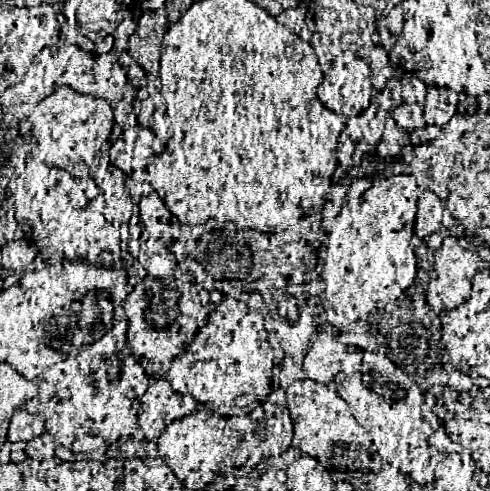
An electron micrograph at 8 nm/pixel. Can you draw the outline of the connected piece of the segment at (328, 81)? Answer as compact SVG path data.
M340 53L316 91L324 107L354 117L368 107L376 89L370 85L368 61L354 53Z

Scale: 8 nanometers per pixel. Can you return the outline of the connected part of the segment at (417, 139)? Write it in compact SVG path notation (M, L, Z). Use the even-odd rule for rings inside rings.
M424 125L424 127L420 127L420 129L412 131L412 133L406 133L406 141L410 145L420 145L424 141L434 139L438 133L440 133L440 127L436 127L436 125Z

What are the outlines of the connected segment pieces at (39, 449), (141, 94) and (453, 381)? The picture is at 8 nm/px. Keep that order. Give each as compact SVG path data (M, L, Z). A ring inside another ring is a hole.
M44 431L26 443L24 455L32 457L32 459L48 459L48 457L52 457L54 447L56 447L56 443L54 443L52 435L48 431Z
M146 83L144 87L138 89L136 99L134 99L134 113L142 127L152 125L152 113L156 109L156 103L158 103L158 91L152 83Z
M452 371L452 373L448 375L446 385L448 385L448 387L452 387L452 391L468 391L474 383L472 383L472 379L470 379L466 373Z

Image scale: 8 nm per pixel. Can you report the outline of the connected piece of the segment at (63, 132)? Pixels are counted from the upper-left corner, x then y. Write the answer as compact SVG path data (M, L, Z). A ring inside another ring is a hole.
M60 87L32 109L28 121L32 125L30 137L38 145L44 163L48 167L66 169L72 177L82 177L88 173L92 157L98 153L100 145L109 139L115 120L104 99Z

